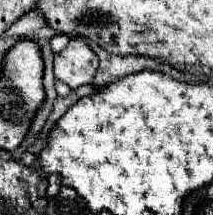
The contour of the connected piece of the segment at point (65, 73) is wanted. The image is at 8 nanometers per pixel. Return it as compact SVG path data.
M71 38L69 44L59 54L55 54L53 62L55 78L71 88L91 84L99 64L95 52L81 38Z

